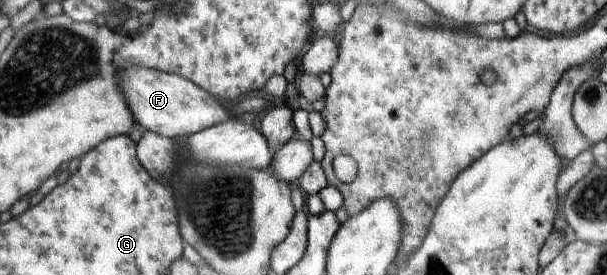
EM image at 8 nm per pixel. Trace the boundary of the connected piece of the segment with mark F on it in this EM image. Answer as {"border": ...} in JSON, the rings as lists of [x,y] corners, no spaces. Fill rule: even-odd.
{"border":[[[130,66],[120,74],[120,84],[135,121],[164,138],[181,138],[202,132],[231,117],[208,91],[203,91],[201,86],[177,74],[169,75],[145,66]]]}

